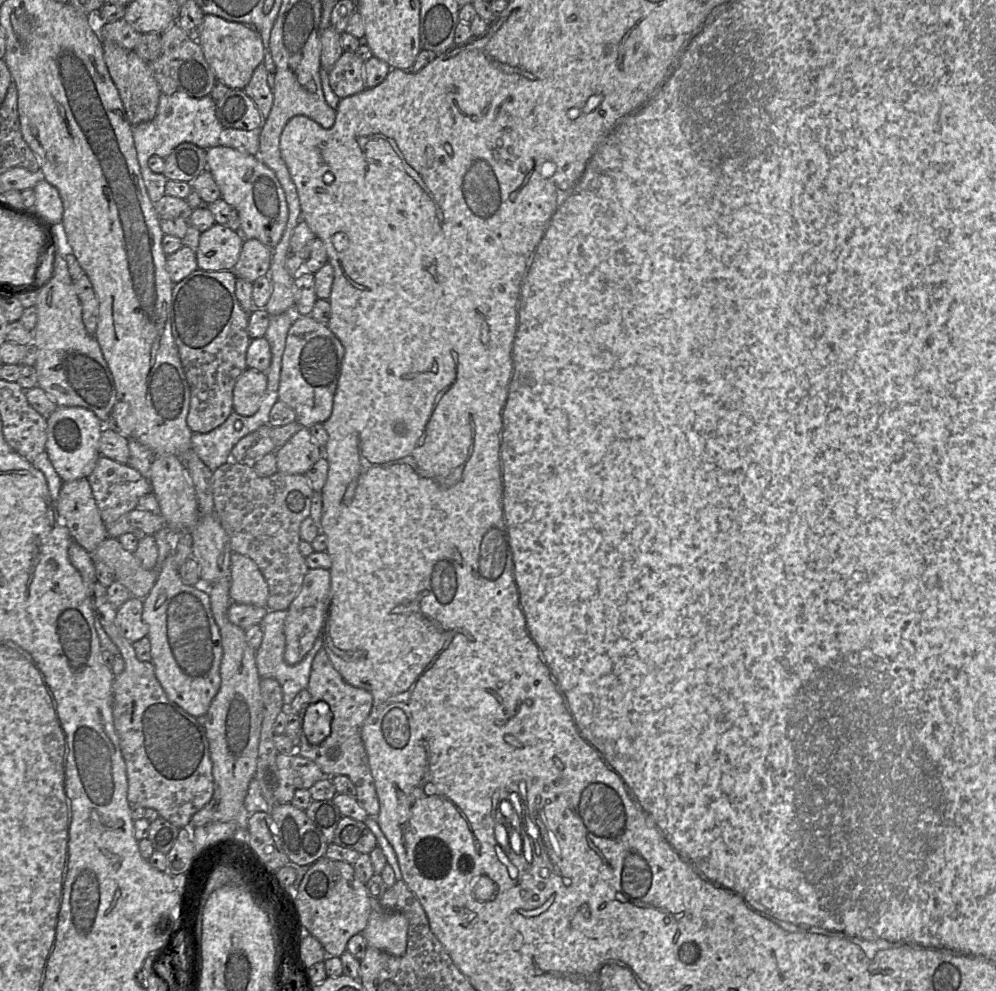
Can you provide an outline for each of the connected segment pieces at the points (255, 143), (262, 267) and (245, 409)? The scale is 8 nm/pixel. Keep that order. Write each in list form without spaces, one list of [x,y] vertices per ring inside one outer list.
[[[161,93],[155,117],[150,121],[133,125],[132,133],[144,185],[154,204],[165,195],[168,180],[163,174],[154,173],[149,169],[148,159],[151,156],[156,155],[165,159],[183,142],[192,143],[205,150],[226,146],[245,154],[258,155],[261,127],[246,131],[223,126],[216,116],[216,104],[210,95],[194,98],[186,93]]]
[[[244,239],[239,259],[231,270],[236,278],[253,283],[260,277],[269,276],[272,249],[257,239]]]
[[[247,368],[233,389],[233,411],[243,416],[253,416],[260,407],[266,388],[266,373]]]

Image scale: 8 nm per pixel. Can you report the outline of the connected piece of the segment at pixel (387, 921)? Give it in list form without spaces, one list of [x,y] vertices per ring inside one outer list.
[[[373,904],[368,924],[361,933],[369,947],[394,956],[403,956],[407,947],[407,918],[399,912],[385,911]]]

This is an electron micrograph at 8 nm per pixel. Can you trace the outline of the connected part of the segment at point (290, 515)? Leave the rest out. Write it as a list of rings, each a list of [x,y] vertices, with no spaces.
[[[231,459],[213,472],[212,490],[214,515],[229,537],[232,552],[253,560],[268,585],[266,608],[272,611],[287,610],[301,589],[308,571],[306,558],[299,552],[301,522],[310,515],[314,491],[306,475],[284,474],[277,471],[271,476],[260,476],[251,462]]]

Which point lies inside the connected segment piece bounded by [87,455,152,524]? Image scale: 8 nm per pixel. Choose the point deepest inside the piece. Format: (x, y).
(116, 488)

